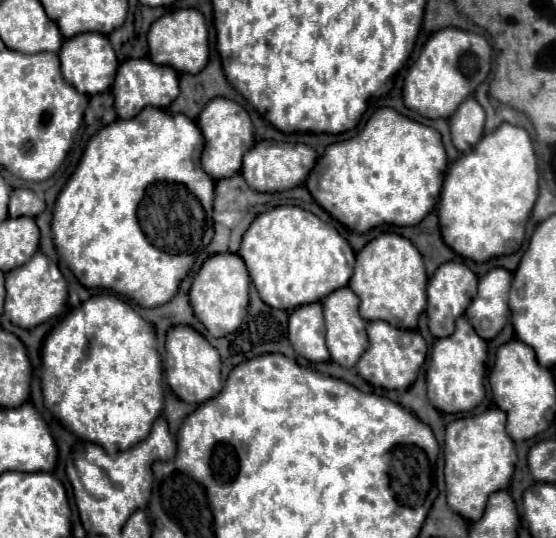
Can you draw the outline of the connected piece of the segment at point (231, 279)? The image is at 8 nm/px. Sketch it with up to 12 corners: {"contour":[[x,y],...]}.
{"contour":[[232,252],[202,264],[190,288],[196,318],[220,338],[242,324],[250,276]]}

